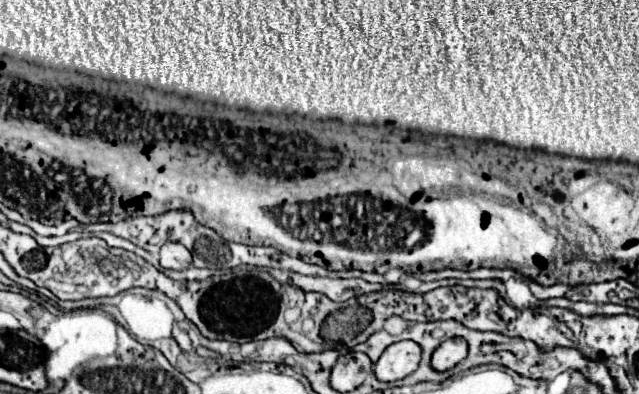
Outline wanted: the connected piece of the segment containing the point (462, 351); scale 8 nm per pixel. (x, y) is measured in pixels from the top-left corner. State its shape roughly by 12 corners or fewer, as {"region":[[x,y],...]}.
{"region":[[464,338],[444,340],[432,354],[434,370],[450,370],[468,354]]}

